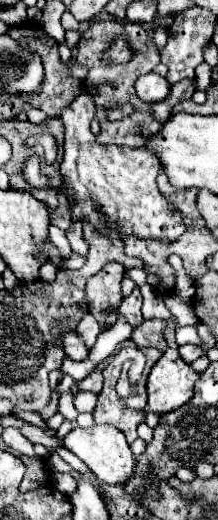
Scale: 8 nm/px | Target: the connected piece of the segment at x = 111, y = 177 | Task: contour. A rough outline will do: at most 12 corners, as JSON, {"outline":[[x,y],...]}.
{"outline":[[75,97],[63,181],[99,231],[177,239],[185,225],[159,193],[147,149],[99,145],[93,99]]}

